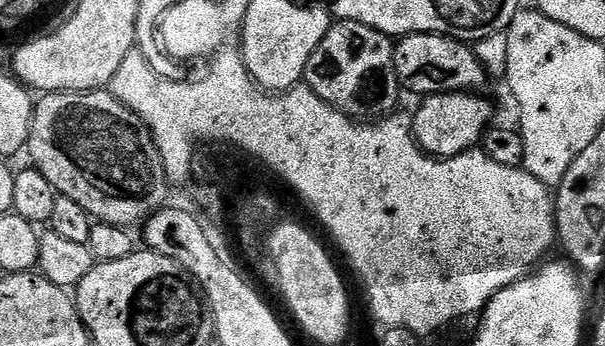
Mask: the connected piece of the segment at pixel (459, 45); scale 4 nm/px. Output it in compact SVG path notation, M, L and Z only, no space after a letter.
M417 32L415 36L405 36L393 47L394 70L405 93L417 92L420 98L438 96L441 92L475 93L487 82L488 76L480 65L480 60L462 40L452 40L449 36L433 36L431 32Z

